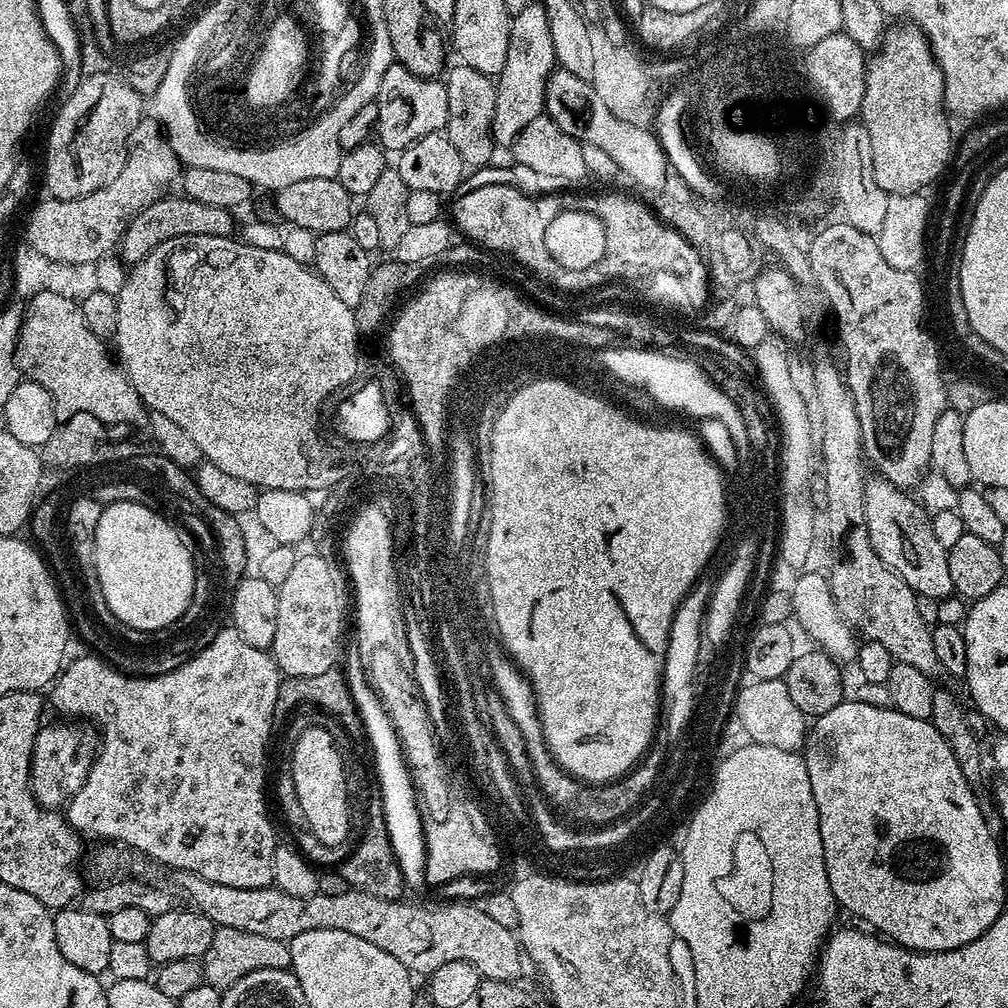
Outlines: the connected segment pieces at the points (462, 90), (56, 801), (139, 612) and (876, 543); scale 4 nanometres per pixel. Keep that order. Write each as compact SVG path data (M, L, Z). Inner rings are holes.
M457 63L455 67L447 69L444 80L446 98L450 102L446 134L450 142L454 142L458 154L462 154L464 165L469 169L480 168L483 164L490 163L492 155L498 151L497 142L492 136L492 123L496 113L496 85L493 77L478 74L478 70L470 70L470 66Z
M88 722L45 723L34 738L32 747L32 793L43 808L63 809L78 790L92 769L92 762L98 751L98 732Z
M117 500L98 518L94 542L94 573L106 603L127 627L153 632L173 624L190 606L194 594L195 562L182 538L157 509L147 503Z
M883 478L875 479L867 481L864 498L866 530L878 558L899 574L917 596L940 600L943 596L953 595L948 549L943 548L934 535L929 510L905 489Z

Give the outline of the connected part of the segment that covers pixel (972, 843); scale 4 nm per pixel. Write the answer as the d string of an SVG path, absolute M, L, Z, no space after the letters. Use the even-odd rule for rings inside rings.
M845 698L838 706L834 706L834 710L815 717L814 723L807 729L807 739L802 747L802 755L806 762L806 774L810 774L810 790L814 790L814 806L818 806L818 826L822 834L822 854L826 862L826 878L830 882L830 890L834 894L837 905L843 911L845 908L850 915L857 916L860 920L865 920L869 924L865 925L869 929L875 930L881 937L887 938L891 943L900 945L901 948L911 948L913 952L945 952L946 950L961 948L970 942L974 942L974 938L978 938L984 932L988 932L990 926L994 926L994 922L1006 908L1006 904L1004 904L1004 860L1000 857L999 846L996 845L998 840L990 832L982 810L979 808L979 801L971 792L970 786L966 784L966 778L962 774L962 770L958 766L958 762L954 758L950 746L946 746L946 738L942 738L942 734L938 734L938 730L932 725L931 719L912 718L908 714L900 713L896 708L891 706L886 708L882 706L866 706L866 702L858 702L854 698Z

